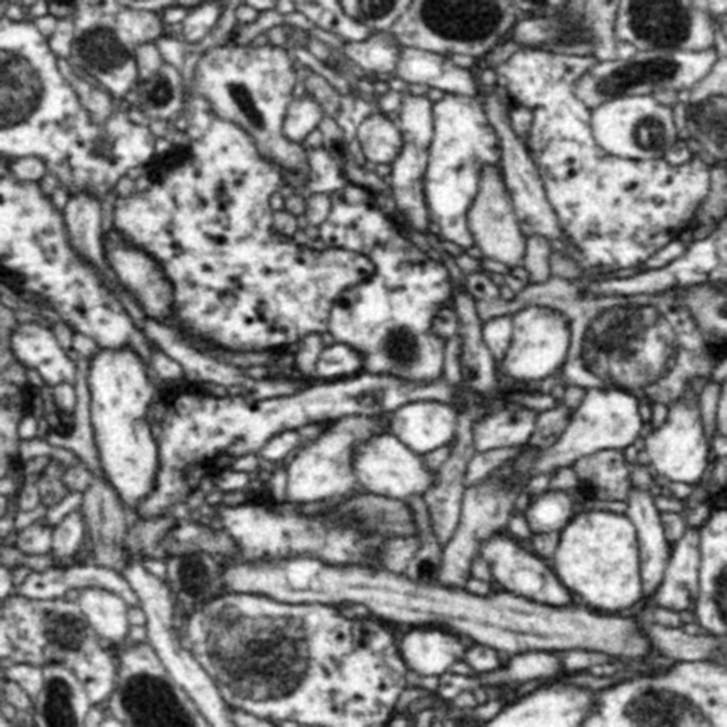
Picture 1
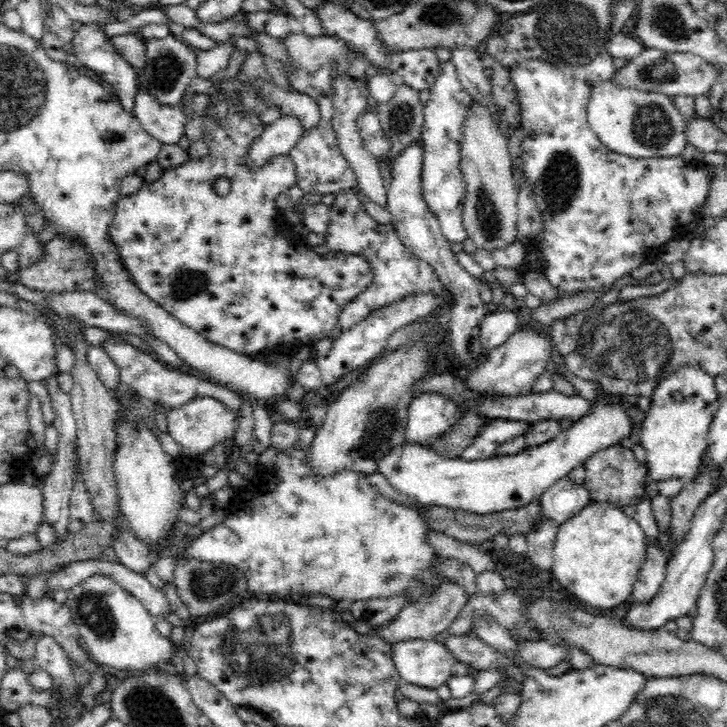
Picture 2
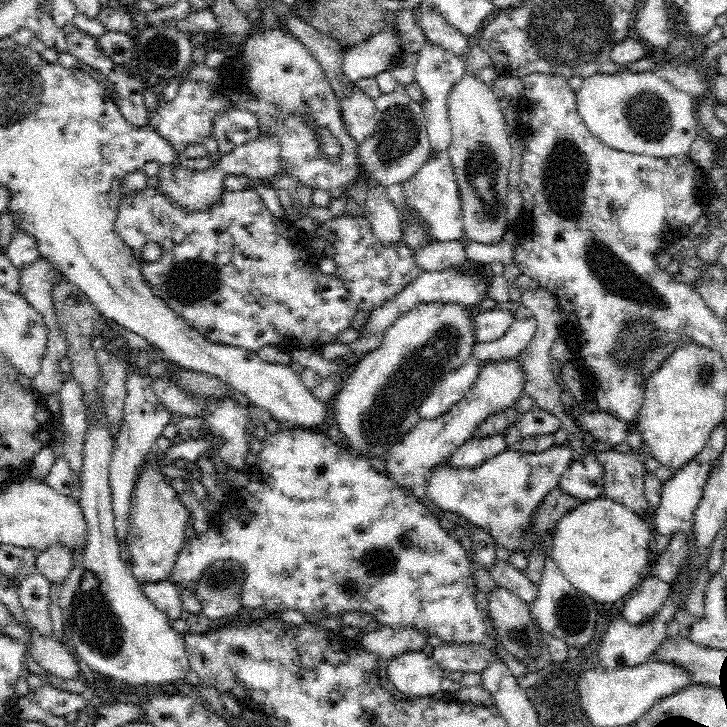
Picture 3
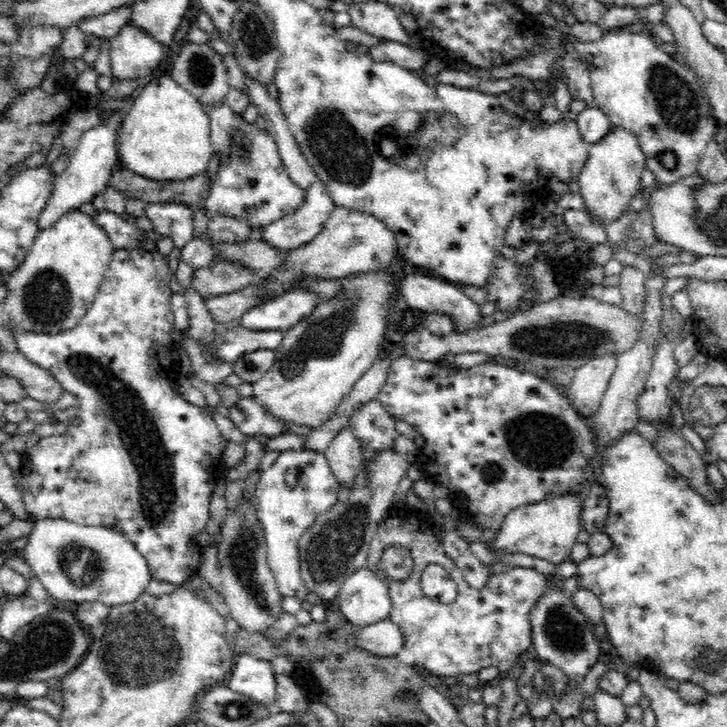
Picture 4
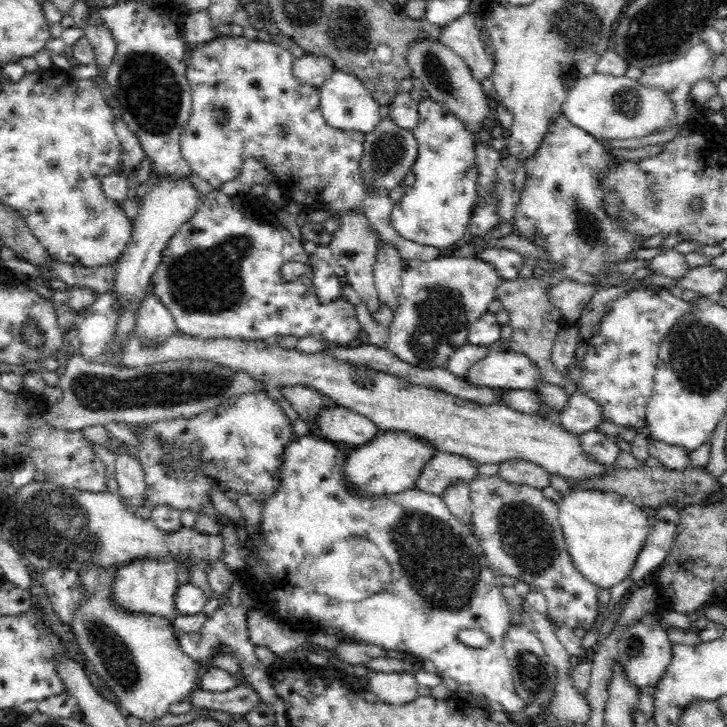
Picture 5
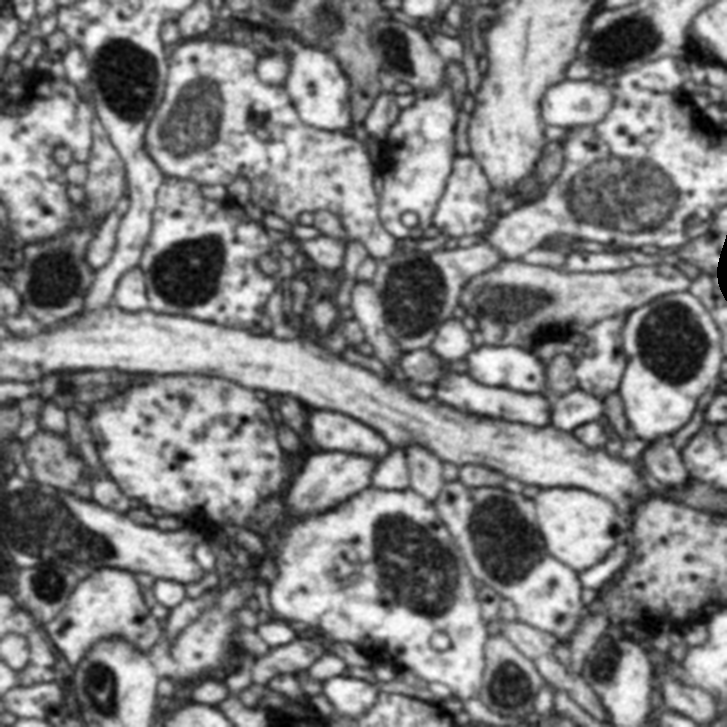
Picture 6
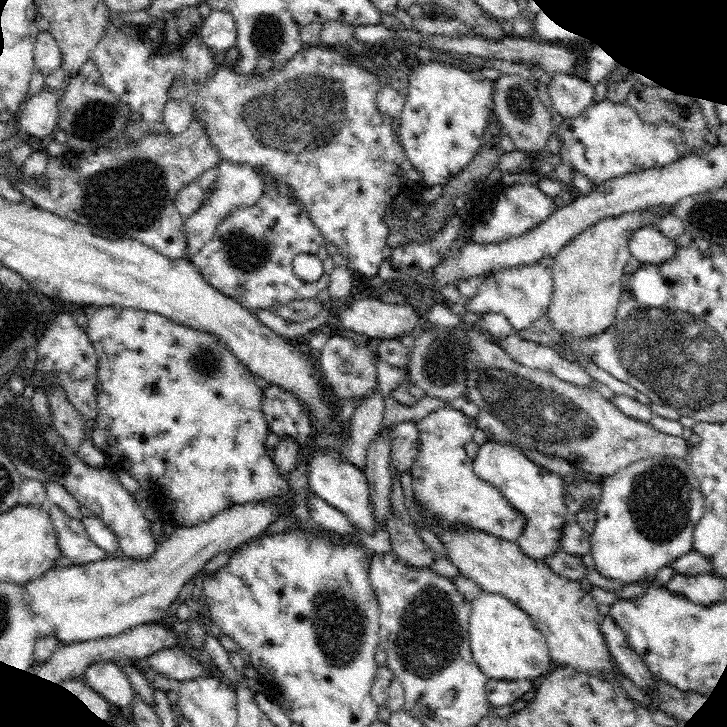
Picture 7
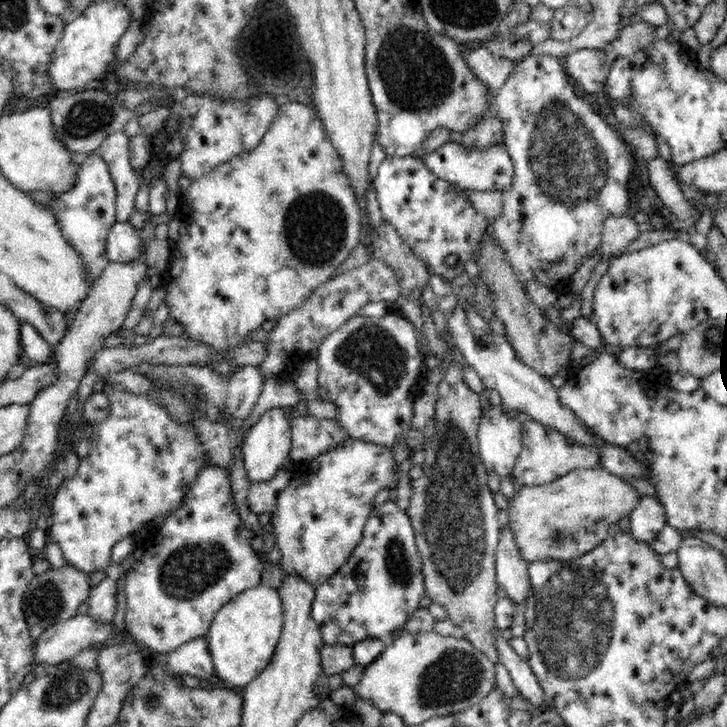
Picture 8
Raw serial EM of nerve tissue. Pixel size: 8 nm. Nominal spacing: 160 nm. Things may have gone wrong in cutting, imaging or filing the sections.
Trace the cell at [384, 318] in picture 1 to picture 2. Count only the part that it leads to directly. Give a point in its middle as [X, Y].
[398, 273]

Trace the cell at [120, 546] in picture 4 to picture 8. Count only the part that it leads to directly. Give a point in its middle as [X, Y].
[646, 520]

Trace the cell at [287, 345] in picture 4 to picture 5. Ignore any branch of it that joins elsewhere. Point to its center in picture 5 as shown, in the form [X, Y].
[438, 300]

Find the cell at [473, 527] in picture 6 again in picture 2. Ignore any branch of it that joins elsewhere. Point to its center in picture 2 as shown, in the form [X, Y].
[500, 484]

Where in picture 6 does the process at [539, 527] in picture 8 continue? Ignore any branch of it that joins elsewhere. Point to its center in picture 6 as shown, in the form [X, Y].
[537, 36]

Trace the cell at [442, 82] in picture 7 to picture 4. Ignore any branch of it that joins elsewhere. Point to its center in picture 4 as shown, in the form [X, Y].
[363, 596]

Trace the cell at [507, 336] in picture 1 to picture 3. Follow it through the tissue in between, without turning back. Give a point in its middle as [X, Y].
[489, 326]

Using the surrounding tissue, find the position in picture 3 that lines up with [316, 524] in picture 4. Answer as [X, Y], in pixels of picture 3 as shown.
[409, 173]

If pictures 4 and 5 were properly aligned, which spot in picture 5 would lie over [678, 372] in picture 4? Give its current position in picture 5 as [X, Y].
[66, 365]

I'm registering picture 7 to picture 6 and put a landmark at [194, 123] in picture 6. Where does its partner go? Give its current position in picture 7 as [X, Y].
[311, 118]

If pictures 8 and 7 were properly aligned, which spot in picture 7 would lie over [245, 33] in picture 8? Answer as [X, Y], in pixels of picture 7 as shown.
[5, 313]

